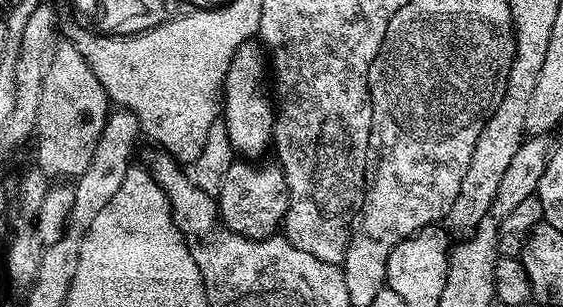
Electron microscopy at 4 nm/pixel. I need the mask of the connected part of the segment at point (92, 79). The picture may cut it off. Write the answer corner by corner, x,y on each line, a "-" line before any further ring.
71,40
60,41
56,45
55,51
51,53
51,67
43,73
43,80
39,83
39,87
41,88
41,104
37,108
37,124
34,132
37,142
39,138
37,165
52,179
74,180
85,172
85,168
89,168
93,160
93,152
97,148
99,137
107,123
109,113
107,93
101,86
101,80
97,80
97,76
93,74
93,68
89,68
85,56
81,56
81,52

